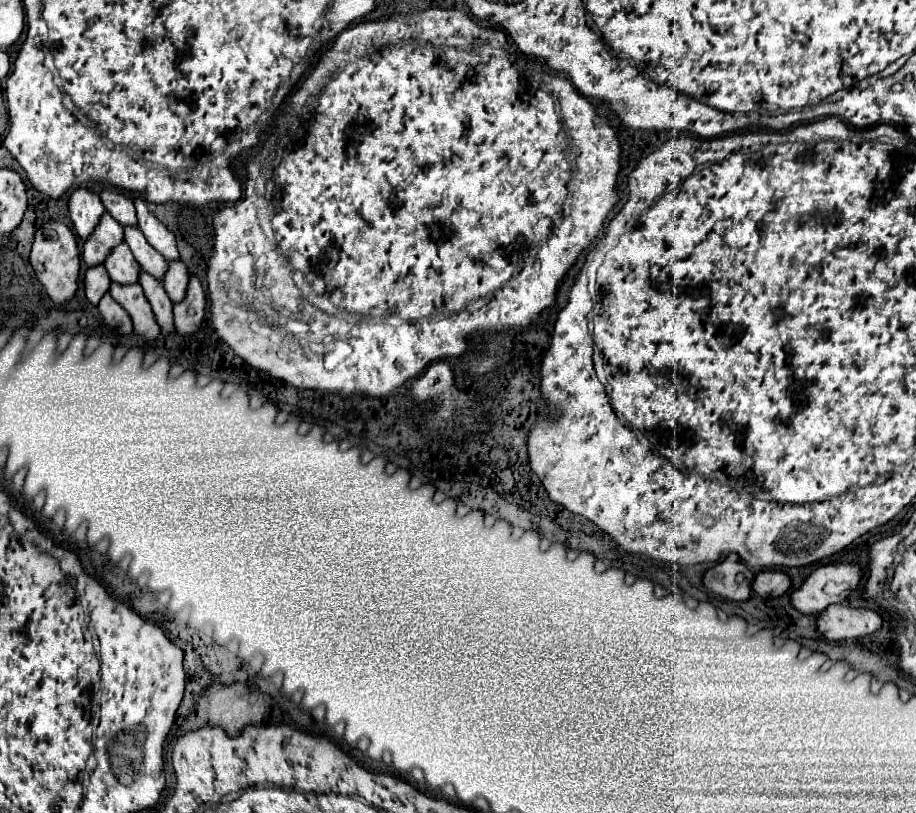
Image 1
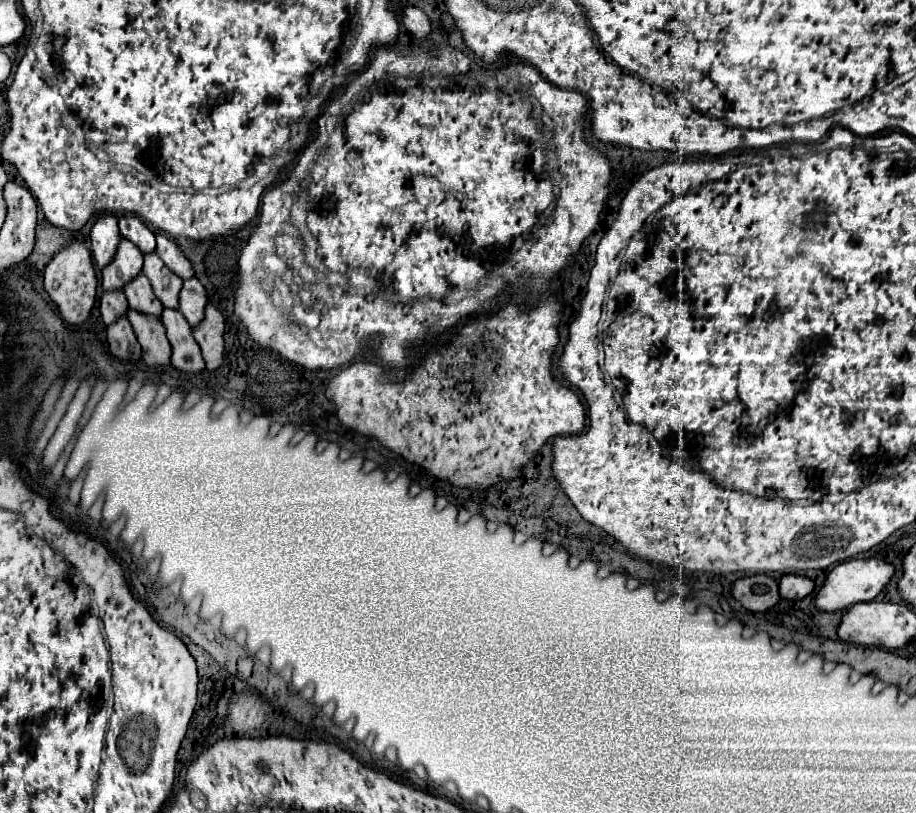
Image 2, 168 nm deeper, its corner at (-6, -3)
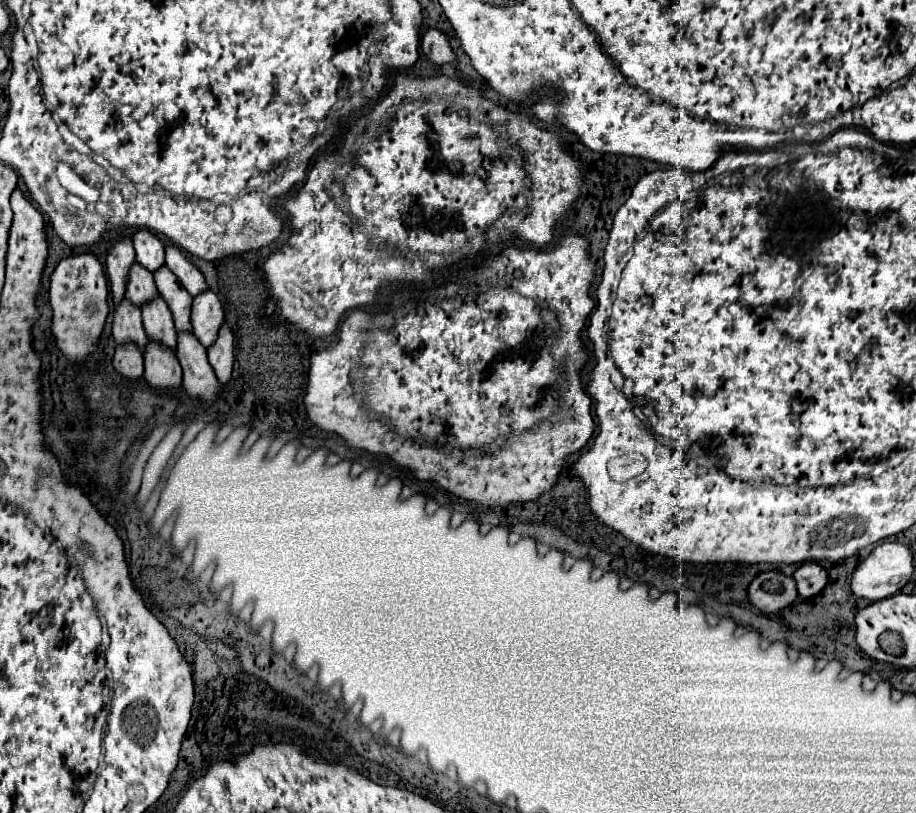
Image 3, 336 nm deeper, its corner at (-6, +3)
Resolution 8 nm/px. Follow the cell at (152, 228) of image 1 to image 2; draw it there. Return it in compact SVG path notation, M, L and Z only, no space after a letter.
M156 232L156 254L164 260L164 264L174 272L178 274L180 278L192 278L194 276L194 270L192 270L192 264L188 262L188 258L182 254L182 250L170 240L166 238L162 232Z

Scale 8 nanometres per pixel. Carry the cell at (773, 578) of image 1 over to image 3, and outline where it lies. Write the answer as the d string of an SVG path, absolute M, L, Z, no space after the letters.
M806 562L794 572L798 592L802 598L816 596L828 584L828 572L818 562Z

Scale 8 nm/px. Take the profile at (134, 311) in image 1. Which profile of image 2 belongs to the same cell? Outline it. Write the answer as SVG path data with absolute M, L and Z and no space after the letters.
M134 308L126 310L126 316L136 332L136 338L142 346L142 358L148 366L152 364L168 364L170 362L170 342L164 334L164 324L150 316L136 312Z

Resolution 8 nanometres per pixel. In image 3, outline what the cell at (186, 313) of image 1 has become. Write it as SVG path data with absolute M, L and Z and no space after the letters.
M224 324L220 328L220 334L218 334L214 346L208 350L208 360L216 372L218 382L226 384L230 380L232 366L234 366L234 336L232 336L228 324Z

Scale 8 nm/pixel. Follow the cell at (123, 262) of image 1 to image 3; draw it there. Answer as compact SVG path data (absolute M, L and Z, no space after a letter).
M158 296L156 300L142 306L142 320L144 330L148 338L154 338L154 342L162 342L164 346L170 346L170 350L176 350L176 328L170 314L170 308L166 302Z

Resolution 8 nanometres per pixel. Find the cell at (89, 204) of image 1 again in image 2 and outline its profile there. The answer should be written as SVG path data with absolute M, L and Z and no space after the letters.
M110 214L98 216L90 230L90 240L92 240L92 256L98 268L104 268L112 260L120 240L116 218Z

